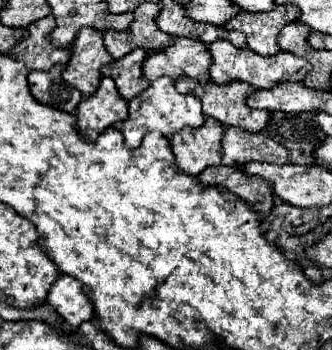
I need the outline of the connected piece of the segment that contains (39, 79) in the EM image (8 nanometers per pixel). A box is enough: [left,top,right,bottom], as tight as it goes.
[29,64,83,112]

